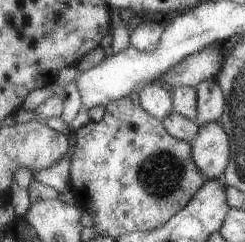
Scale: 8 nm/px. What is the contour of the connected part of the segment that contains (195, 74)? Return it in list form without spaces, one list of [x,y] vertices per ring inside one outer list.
[[[216,44],[201,50],[177,62],[163,76],[155,78],[155,82],[168,89],[177,87],[195,87],[201,80],[216,77],[223,62],[223,51]]]

